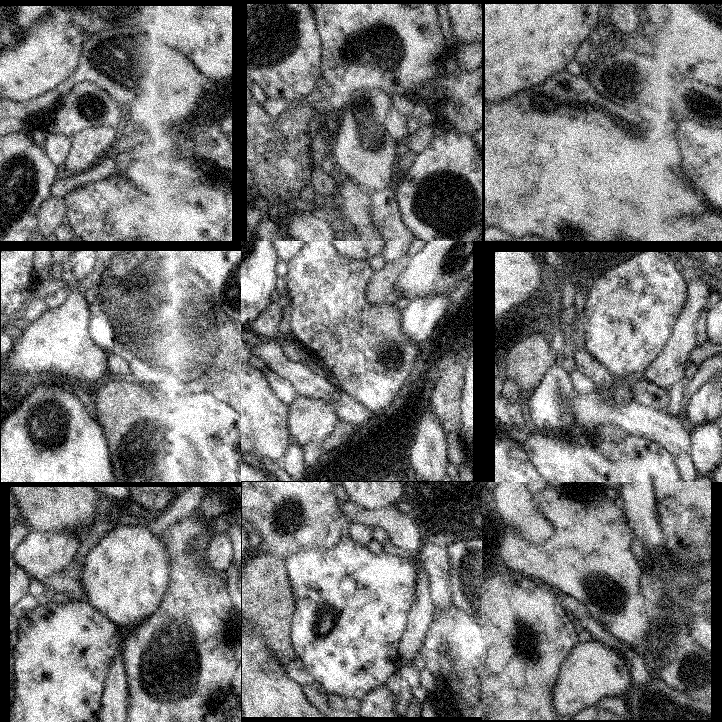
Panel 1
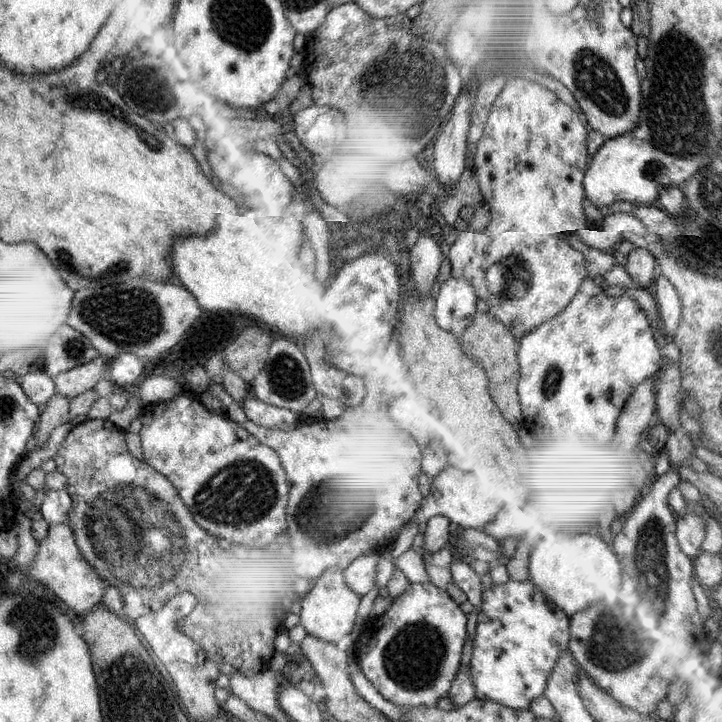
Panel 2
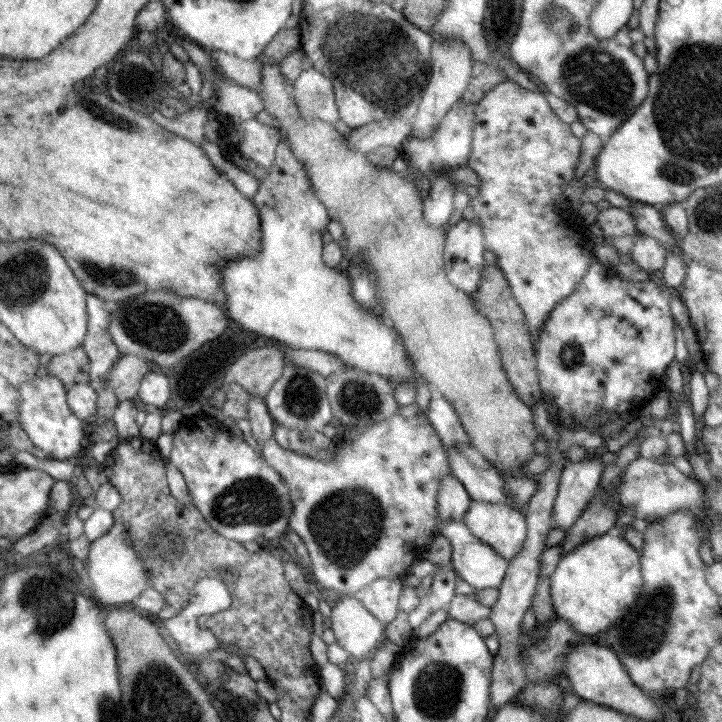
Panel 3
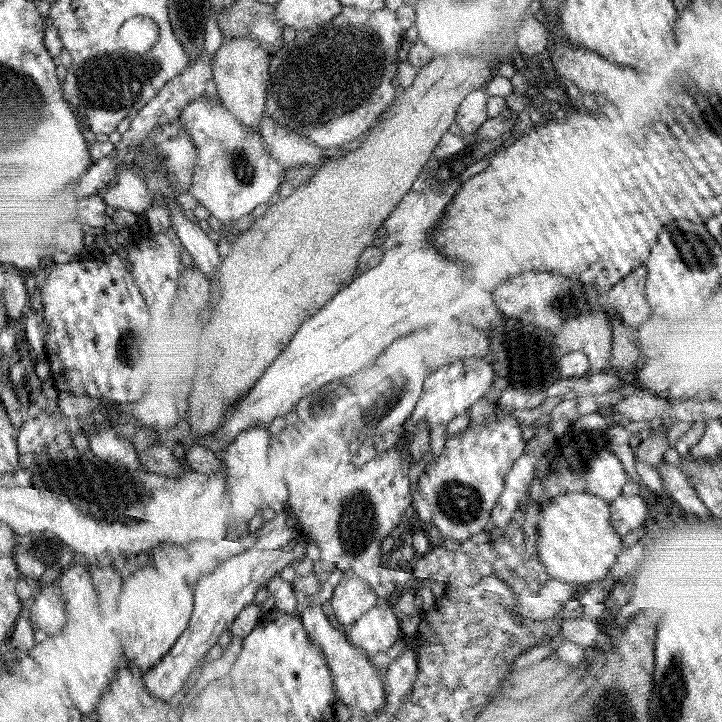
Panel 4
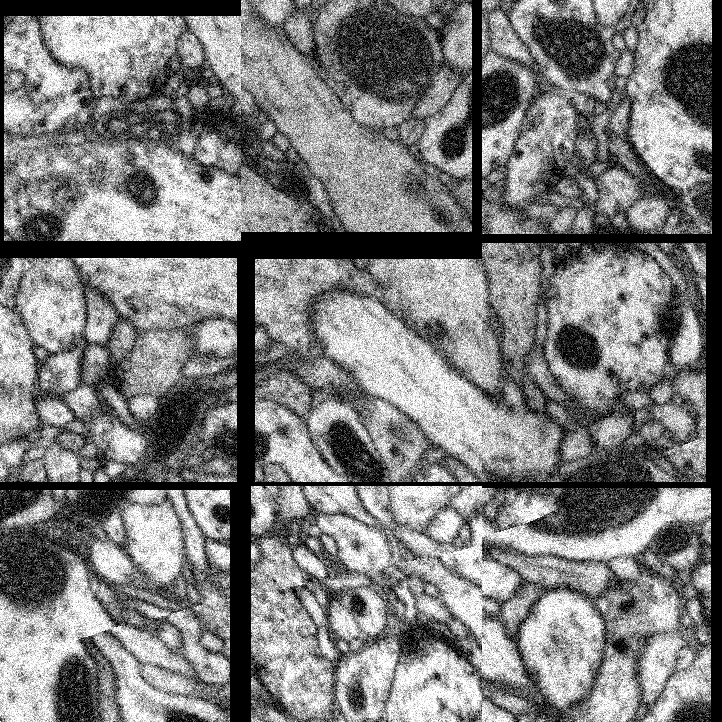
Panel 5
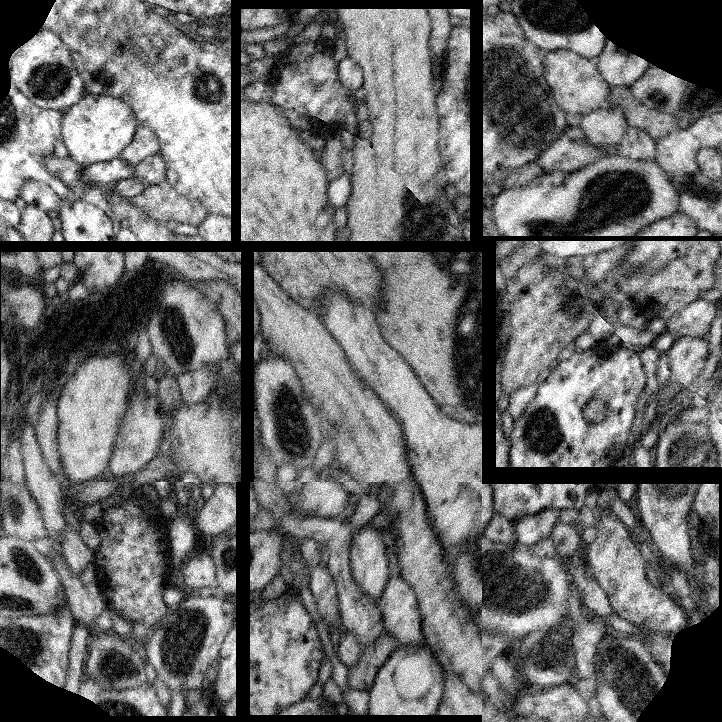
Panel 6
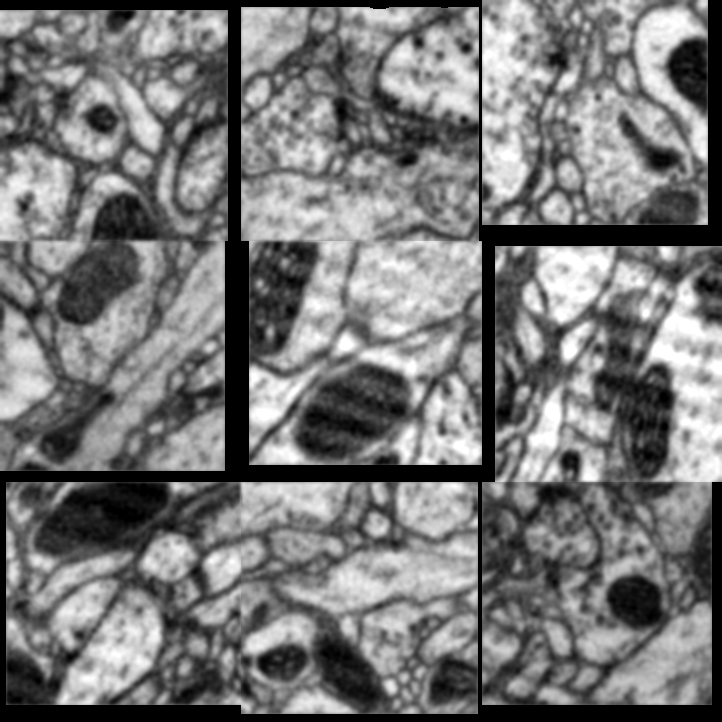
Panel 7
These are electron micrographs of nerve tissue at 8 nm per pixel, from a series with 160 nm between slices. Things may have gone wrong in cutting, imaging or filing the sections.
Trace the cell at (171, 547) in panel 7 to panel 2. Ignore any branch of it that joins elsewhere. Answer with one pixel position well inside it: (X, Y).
(469, 504)

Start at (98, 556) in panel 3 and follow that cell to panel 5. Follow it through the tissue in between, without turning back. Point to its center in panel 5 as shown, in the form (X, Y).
(155, 542)

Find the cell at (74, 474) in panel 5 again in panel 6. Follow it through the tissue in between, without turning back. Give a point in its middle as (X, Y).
(36, 229)

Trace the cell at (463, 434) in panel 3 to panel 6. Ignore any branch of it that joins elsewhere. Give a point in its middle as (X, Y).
(369, 563)

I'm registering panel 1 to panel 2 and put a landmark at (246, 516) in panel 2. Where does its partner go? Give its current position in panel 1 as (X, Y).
(273, 60)

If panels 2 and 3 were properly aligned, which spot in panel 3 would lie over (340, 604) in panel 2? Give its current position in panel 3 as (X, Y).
(369, 622)

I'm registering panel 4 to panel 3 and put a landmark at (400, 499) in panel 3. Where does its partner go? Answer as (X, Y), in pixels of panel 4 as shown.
(306, 474)

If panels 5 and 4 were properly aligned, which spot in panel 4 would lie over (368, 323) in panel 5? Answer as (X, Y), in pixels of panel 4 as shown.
(356, 313)

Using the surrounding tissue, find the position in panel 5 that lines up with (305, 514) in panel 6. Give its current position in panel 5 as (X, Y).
(419, 548)

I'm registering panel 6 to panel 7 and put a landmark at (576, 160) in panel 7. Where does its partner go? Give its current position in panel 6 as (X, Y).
(710, 294)

